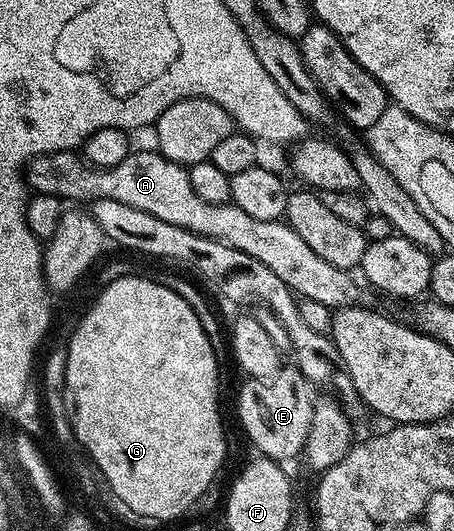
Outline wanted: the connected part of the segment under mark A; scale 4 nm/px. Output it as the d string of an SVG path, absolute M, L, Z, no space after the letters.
M136 149L115 167L107 169L96 169L78 153L54 150L38 154L27 163L25 181L35 194L48 194L71 204L90 204L96 198L117 200L141 212L151 213L158 220L239 249L275 272L300 299L317 300L317 304L332 308L358 306L364 301L360 279L355 279L352 271L337 268L329 264L329 260L321 260L321 256L317 256L317 252L313 252L313 248L309 248L309 244L305 244L305 240L301 240L286 221L253 220L253 216L241 212L241 208L236 206L207 204L197 196L197 192L193 192L187 167L169 160L158 149Z

